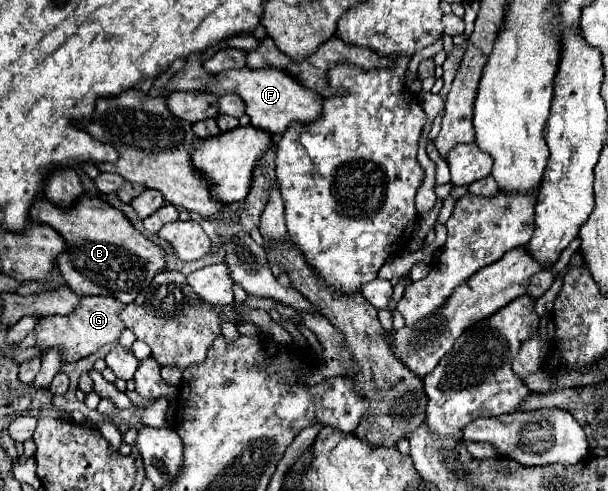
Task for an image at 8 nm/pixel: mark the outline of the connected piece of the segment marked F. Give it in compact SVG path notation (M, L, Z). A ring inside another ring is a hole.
M242 68L242 70L220 72L212 78L210 92L218 96L222 96L224 92L236 92L246 102L246 114L250 116L252 126L268 130L274 136L282 136L286 128L294 122L312 124L322 116L324 98L318 92L298 84L296 80L292 80L292 76L280 72L278 68L262 68L262 70Z

